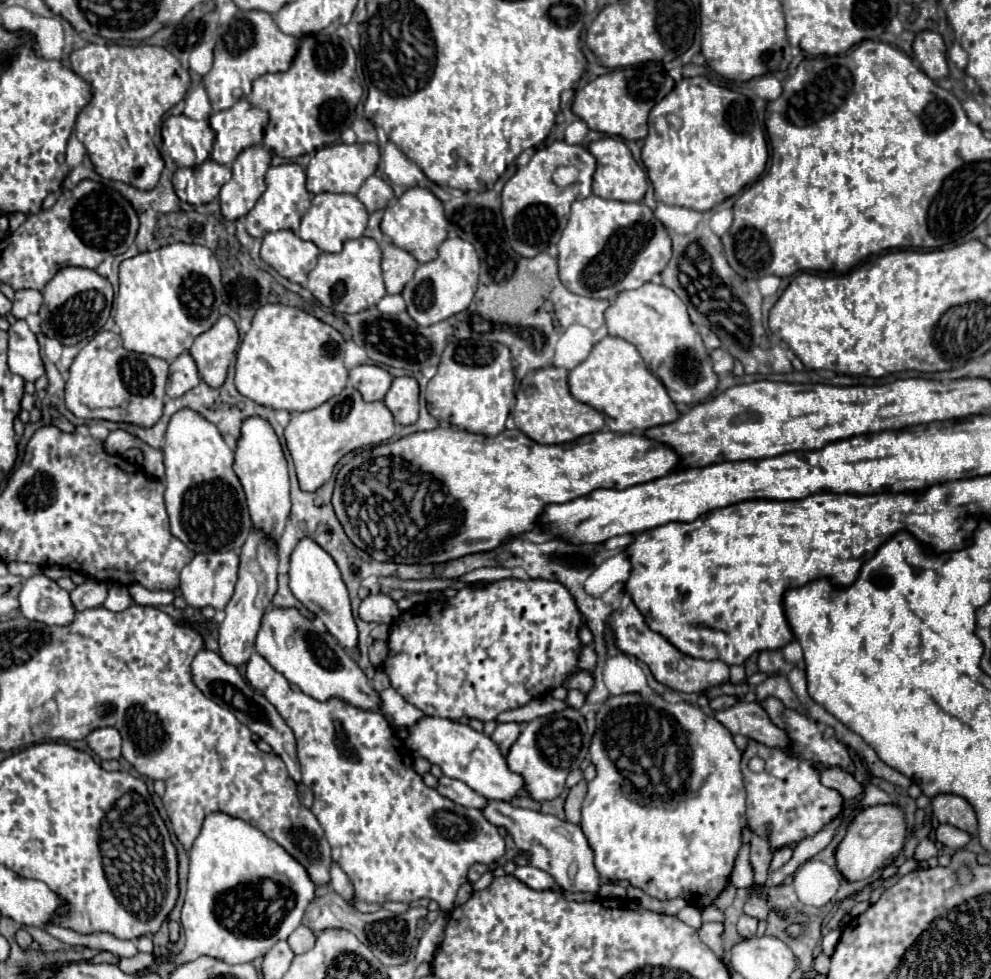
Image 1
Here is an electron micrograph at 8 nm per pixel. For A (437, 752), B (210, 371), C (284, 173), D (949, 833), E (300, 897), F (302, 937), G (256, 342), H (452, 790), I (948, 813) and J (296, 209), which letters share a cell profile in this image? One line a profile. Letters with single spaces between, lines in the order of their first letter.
A
B
C J
D
E
F
G
H
I

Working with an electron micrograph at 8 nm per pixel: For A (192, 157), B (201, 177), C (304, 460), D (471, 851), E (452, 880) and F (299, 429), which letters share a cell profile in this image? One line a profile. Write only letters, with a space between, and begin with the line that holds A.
A
B
C F
D E

